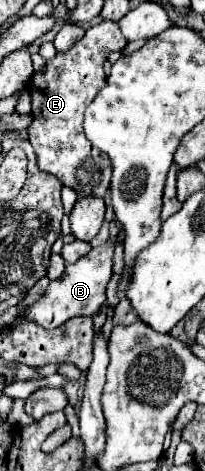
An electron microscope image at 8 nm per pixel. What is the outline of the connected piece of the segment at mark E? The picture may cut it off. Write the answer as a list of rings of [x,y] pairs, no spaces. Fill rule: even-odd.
[[[101,21],[87,29],[85,37],[65,53],[57,53],[47,61],[41,73],[35,73],[26,91],[31,93],[35,127],[29,125],[29,141],[35,149],[41,171],[53,173],[65,187],[71,187],[79,197],[103,197],[111,181],[109,157],[87,141],[83,130],[84,113],[105,83],[103,63],[111,51],[125,49],[119,25],[115,21]]]

